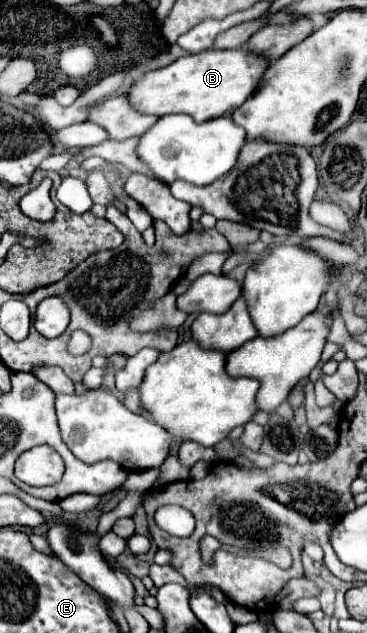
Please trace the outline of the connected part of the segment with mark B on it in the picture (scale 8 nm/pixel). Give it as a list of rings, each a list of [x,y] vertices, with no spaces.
[[[206,50],[180,56],[164,68],[142,74],[124,96],[140,114],[166,116],[180,112],[192,116],[194,122],[206,122],[218,116],[230,116],[256,90],[266,68],[264,58],[256,58],[244,50]]]

